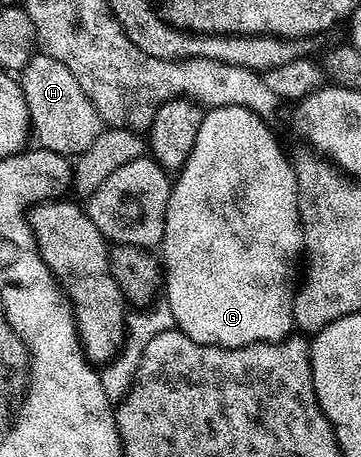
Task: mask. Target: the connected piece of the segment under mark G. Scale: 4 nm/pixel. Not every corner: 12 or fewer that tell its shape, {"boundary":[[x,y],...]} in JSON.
{"boundary":[[248,107],[206,109],[170,186],[175,326],[296,329],[298,176]]}

